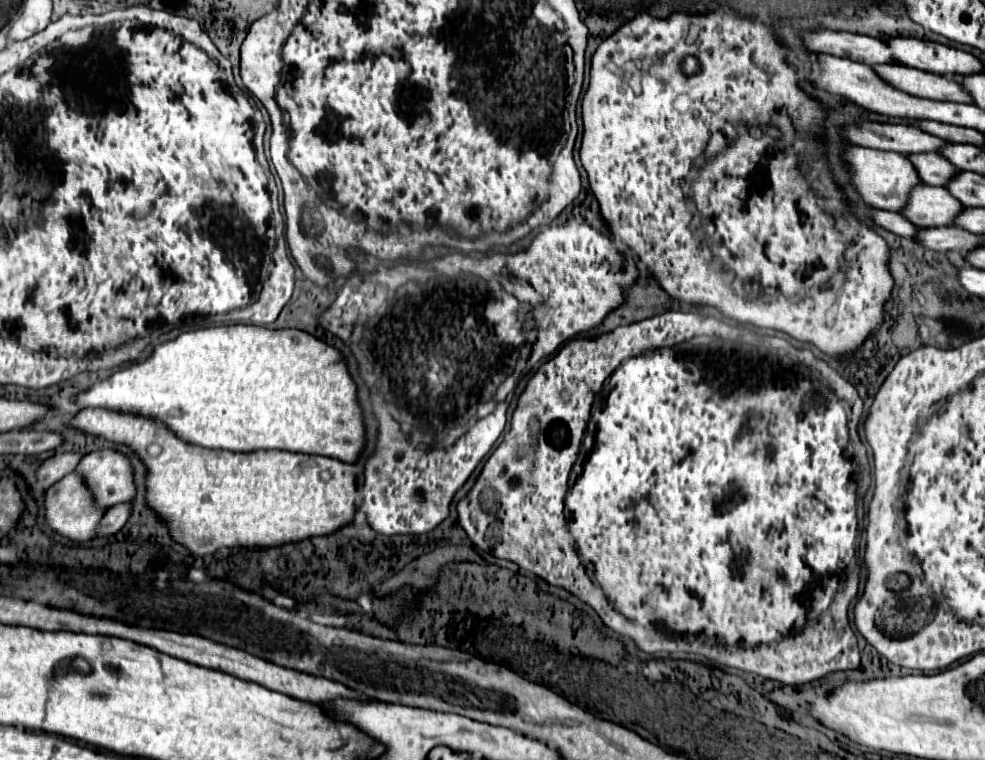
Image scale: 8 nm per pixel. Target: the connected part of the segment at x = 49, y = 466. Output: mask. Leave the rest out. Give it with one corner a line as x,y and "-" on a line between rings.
56,450
56,454
52,458
48,458
40,470
38,470
38,480
44,480
44,490
50,488
54,482
58,482
60,478
64,478
66,474
74,472
76,466
80,464
84,454
78,452
64,452
64,450

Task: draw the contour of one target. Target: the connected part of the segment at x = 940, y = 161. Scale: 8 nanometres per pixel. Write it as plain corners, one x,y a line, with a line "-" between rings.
938,152
936,154
912,154
910,160
916,166
924,184
946,186
946,182
950,182
950,178
960,174
960,170
950,160
940,156

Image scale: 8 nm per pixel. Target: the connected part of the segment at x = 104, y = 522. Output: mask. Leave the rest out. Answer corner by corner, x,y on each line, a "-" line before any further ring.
132,500
128,502
120,502
112,508
108,508
108,512
104,514
104,518
98,524
98,536
108,536
108,534
116,534
130,518
132,514

